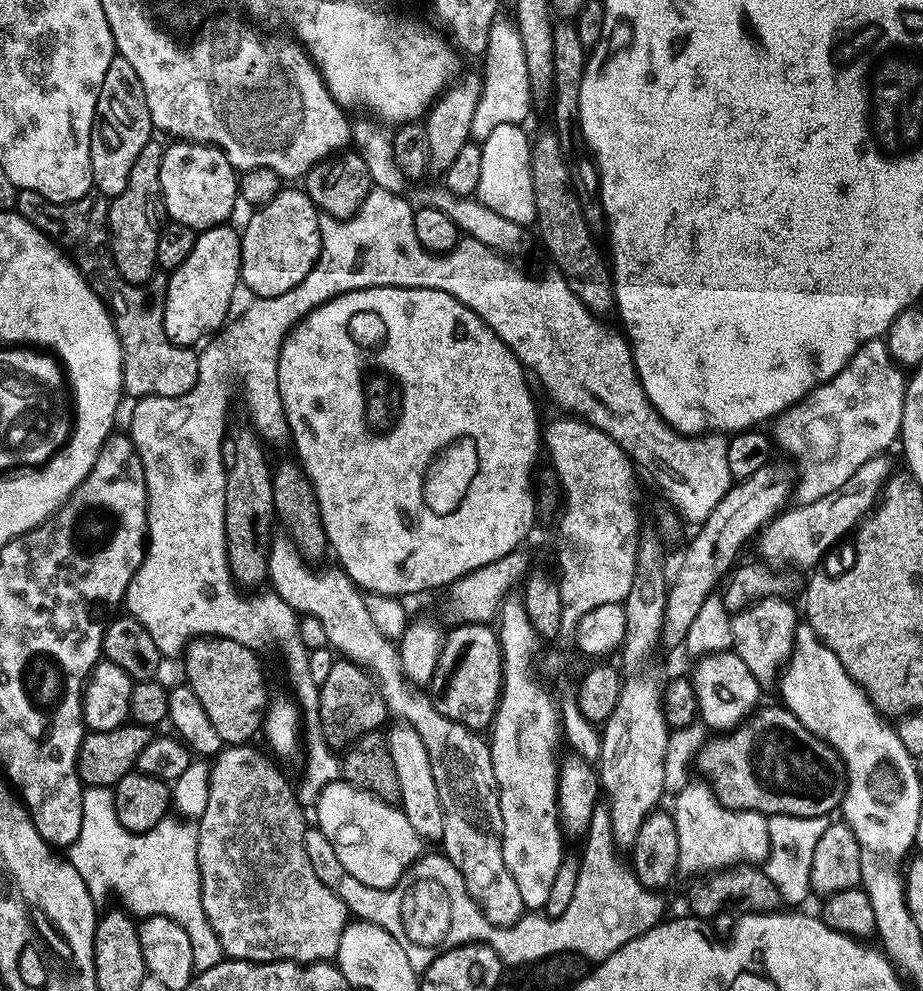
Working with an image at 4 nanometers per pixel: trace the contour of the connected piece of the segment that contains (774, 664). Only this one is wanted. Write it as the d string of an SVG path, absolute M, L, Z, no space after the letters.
M768 596L751 603L741 609L732 618L733 649L739 657L750 667L757 681L762 686L768 686L777 679L779 670L785 665L792 653L796 627L799 623L798 610L783 597Z

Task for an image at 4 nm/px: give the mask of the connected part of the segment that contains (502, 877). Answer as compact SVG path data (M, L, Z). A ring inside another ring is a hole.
M276 536L268 552L267 579L271 589L281 596L294 611L304 616L312 616L326 631L327 645L341 657L358 665L368 673L380 687L382 700L386 702L389 713L399 718L405 725L412 727L422 738L426 752L430 758L435 785L438 790L438 802L442 813L442 852L448 857L452 868L460 871L464 879L462 888L467 892L473 903L477 904L482 914L490 923L498 927L511 927L525 913L522 894L515 885L513 875L506 869L506 862L502 856L503 822L501 807L499 805L499 784L494 778L494 768L491 766L491 750L489 741L480 736L479 731L462 726L446 714L436 709L435 699L430 695L423 696L420 692L411 692L409 681L404 679L404 671L400 668L400 653L397 645L387 636L382 634L370 616L369 608L363 593L356 587L343 569L333 566L326 570L312 570L297 553L292 541L286 536Z

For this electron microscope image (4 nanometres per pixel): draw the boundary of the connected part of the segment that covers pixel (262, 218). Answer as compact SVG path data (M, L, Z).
M284 186L270 203L251 214L240 237L240 279L243 287L253 292L253 297L278 298L278 294L294 290L320 257L321 213L305 191L296 186Z

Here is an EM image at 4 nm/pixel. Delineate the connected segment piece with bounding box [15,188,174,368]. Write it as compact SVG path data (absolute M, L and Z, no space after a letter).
M22 188L16 194L15 211L40 231L47 232L57 245L68 244L67 251L76 267L84 273L89 284L98 285L112 313L112 321L116 324L116 333L122 346L122 362L128 360L128 368L148 368L148 364L160 356L160 344L164 344L164 348L172 348L174 342L166 338L164 329L164 292L147 292L147 287L127 284L118 274L116 264L112 261L108 210L103 199L89 194L69 204L59 204L50 202L34 190Z

